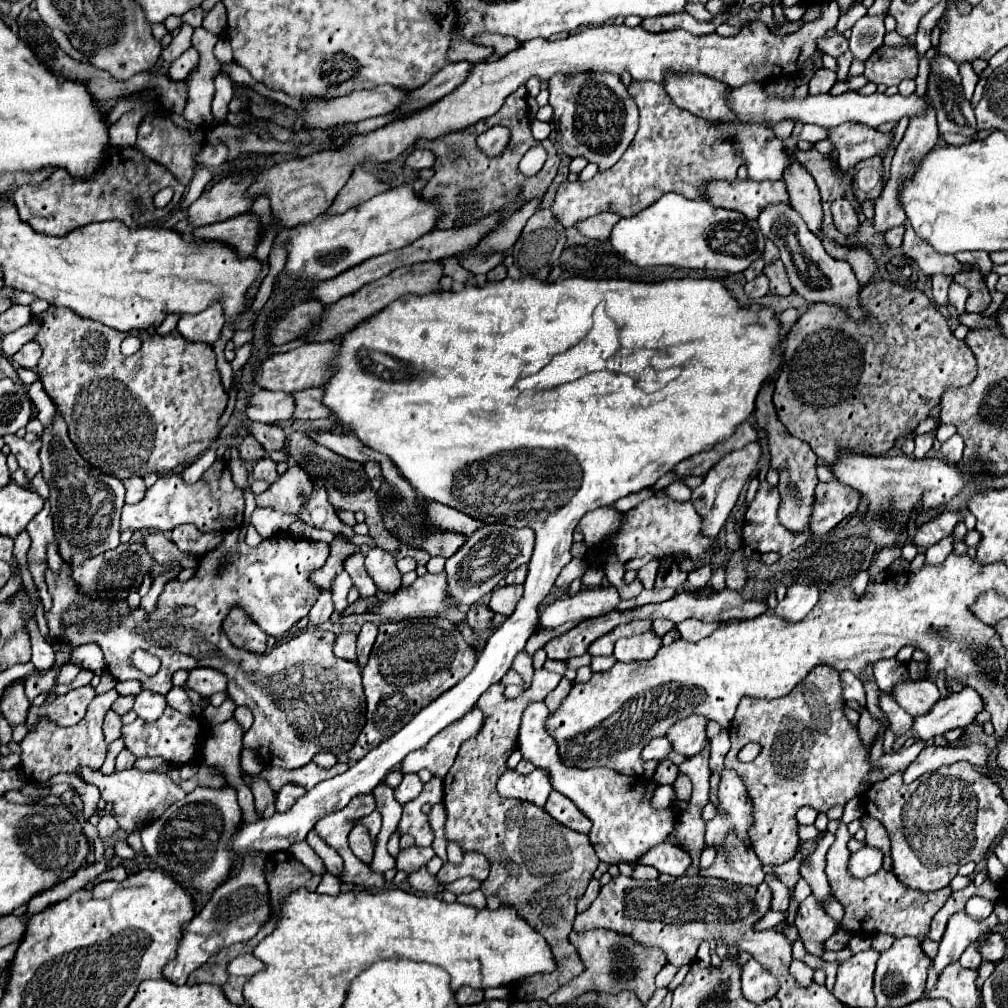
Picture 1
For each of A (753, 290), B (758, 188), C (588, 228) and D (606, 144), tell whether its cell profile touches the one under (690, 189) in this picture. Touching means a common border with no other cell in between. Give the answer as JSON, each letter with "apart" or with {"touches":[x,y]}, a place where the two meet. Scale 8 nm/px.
{"A":"apart","B":{"touches":[714,179]},"C":{"touches":[597,214]},"D":{"touches":[633,136]}}

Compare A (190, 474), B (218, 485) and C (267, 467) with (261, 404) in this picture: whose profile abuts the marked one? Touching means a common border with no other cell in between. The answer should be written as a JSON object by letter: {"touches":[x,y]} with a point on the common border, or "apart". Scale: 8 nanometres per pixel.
{"A":"apart","B":"apart","C":"apart"}

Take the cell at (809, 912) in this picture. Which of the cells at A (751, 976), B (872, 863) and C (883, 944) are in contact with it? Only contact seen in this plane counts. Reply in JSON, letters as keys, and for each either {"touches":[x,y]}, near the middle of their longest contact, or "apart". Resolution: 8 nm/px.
{"A":"apart","B":"apart","C":"apart"}

